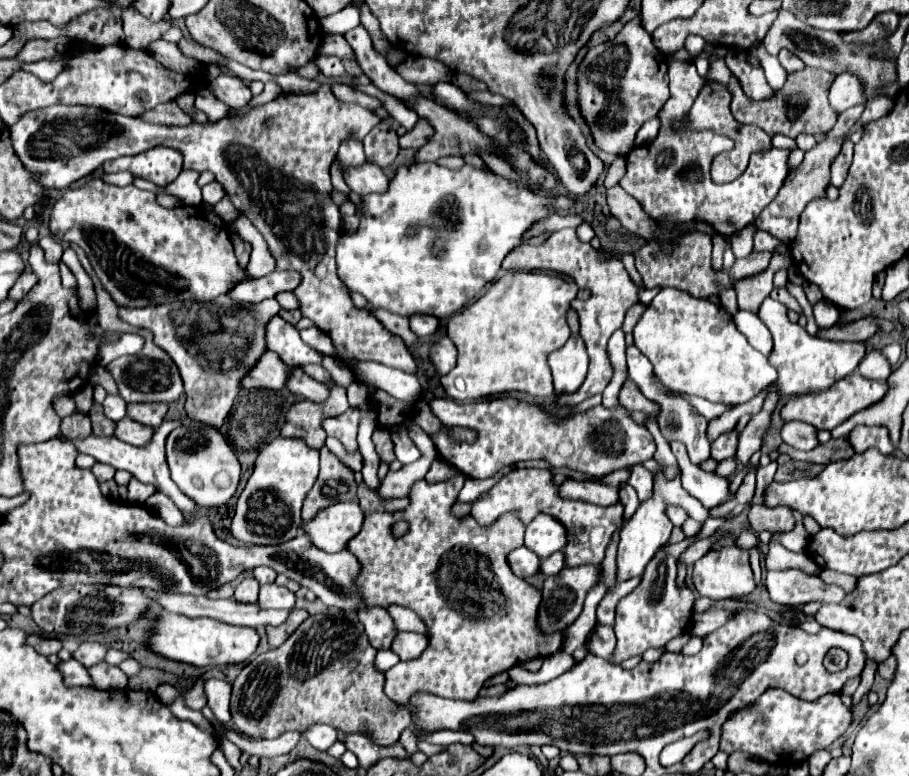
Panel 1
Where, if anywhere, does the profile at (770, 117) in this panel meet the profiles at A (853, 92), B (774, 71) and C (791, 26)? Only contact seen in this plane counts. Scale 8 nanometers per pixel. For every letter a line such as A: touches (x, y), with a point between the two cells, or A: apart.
A: touches (828, 96)
B: touches (783, 84)
C: touches (821, 69)

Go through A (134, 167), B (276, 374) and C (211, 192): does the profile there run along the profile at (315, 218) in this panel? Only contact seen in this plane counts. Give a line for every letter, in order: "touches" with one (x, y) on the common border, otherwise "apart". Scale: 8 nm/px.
A: touches (149, 149)
B: apart
C: touches (221, 185)

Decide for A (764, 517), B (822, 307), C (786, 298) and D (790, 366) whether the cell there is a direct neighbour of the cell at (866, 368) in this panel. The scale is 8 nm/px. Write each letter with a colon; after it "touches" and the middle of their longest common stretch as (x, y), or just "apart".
A: apart
B: apart
C: apart
D: touches (861, 360)

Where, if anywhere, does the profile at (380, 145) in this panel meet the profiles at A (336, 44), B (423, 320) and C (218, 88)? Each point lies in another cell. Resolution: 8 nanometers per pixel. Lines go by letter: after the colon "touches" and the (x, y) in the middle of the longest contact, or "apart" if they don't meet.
A: apart
B: apart
C: apart

